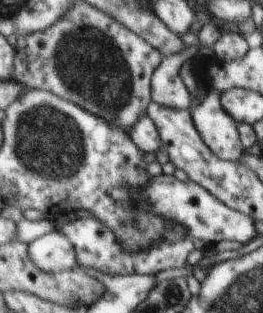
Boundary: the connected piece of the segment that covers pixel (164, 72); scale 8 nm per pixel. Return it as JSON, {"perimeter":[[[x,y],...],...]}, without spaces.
{"perimeter":[[[189,46],[177,55],[164,58],[152,75],[152,101],[170,108],[191,110],[193,93],[184,82],[182,67],[198,56],[198,48]]]}

